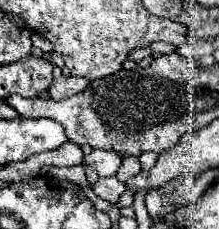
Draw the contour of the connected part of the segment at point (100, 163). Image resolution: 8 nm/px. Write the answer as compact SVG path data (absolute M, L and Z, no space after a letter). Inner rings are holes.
M95 149L91 155L83 159L83 163L97 171L99 177L113 177L121 165L121 157L117 151L103 151Z

